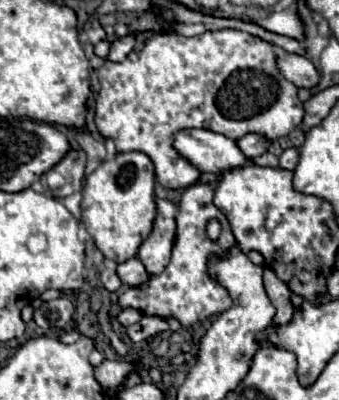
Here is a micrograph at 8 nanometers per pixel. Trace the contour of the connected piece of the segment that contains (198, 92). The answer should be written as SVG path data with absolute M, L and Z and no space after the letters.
M207 30L193 38L179 36L177 32L155 32L145 40L143 50L131 52L123 62L115 64L105 60L105 64L99 68L99 82L101 90L95 106L97 130L105 138L111 138L119 152L145 152L155 164L157 182L161 182L165 188L191 186L201 176L201 172L173 148L173 136L179 130L205 128L233 140L257 132L269 140L277 140L299 128L305 116L303 102L297 96L297 86L291 86L291 82L279 74L273 46L241 30Z

